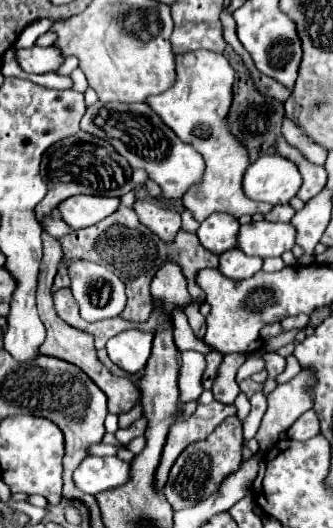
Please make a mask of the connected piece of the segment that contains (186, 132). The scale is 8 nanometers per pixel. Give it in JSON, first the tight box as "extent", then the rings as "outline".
{"extent":[145,50,273,222],"outline":[[[197,50],[195,62],[191,54],[179,54],[175,56],[175,64],[177,78],[173,86],[157,96],[149,96],[145,102],[185,144],[193,146],[205,160],[207,168],[203,174],[203,182],[191,194],[185,194],[183,208],[189,210],[197,222],[203,222],[203,218],[213,212],[227,212],[235,218],[241,218],[243,214],[253,216],[257,212],[267,214],[273,208],[271,204],[251,202],[241,190],[241,180],[249,166],[249,158],[241,142],[227,134],[225,116],[231,106],[231,86],[235,80],[235,72],[229,66],[227,58],[209,50]]]}

